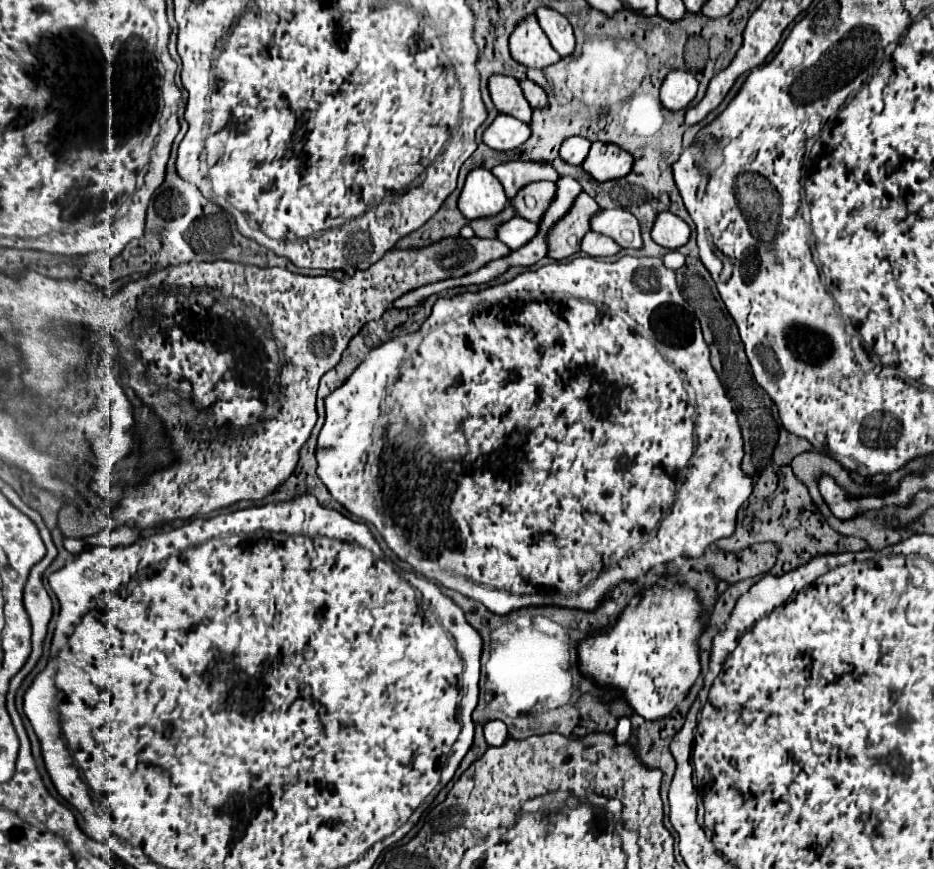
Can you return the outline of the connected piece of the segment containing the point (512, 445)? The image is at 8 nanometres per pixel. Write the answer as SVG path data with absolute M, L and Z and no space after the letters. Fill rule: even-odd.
M591 256L578 257L571 262L553 262L539 270L521 272L505 284L489 286L479 292L439 298L419 332L387 340L373 348L353 374L325 398L325 410L327 418L319 434L315 458L317 476L329 488L333 500L353 516L369 520L399 560L407 562L413 570L481 602L501 616L527 606L563 606L593 612L607 600L613 600L611 594L621 582L633 584L653 566L673 562L675 558L699 558L707 546L731 536L737 526L737 510L753 492L751 476L741 472L745 450L737 414L725 396L717 372L709 364L709 348L703 340L699 320L695 314L691 316L691 306L677 286L675 272L665 268L661 258L621 256L615 262L608 262ZM555 292L569 292L569 296L555 300ZM421 446L427 446L429 454L419 454ZM679 482L683 486L677 492Z

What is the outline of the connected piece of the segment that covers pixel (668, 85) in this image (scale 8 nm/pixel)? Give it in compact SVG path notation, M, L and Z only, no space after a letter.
M673 70L661 84L661 102L669 110L687 108L697 94L697 80L691 72Z

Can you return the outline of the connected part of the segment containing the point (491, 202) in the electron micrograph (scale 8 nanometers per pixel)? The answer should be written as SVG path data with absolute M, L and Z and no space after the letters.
M473 168L465 180L457 208L467 220L485 218L501 212L509 204L501 182L487 168Z

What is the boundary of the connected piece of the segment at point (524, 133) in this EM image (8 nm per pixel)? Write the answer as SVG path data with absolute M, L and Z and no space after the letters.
M499 114L493 124L483 132L483 142L493 150L513 150L521 146L531 136L531 130L525 122Z

